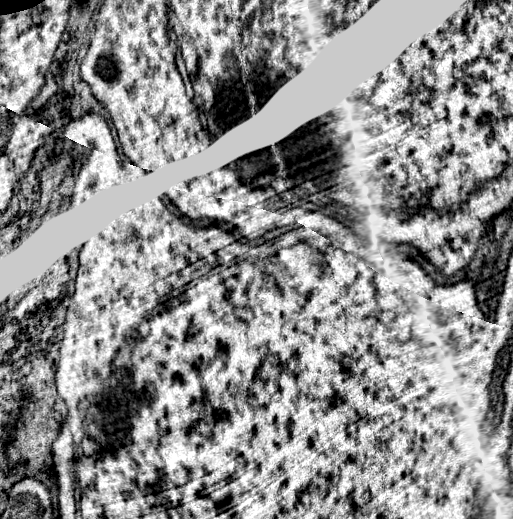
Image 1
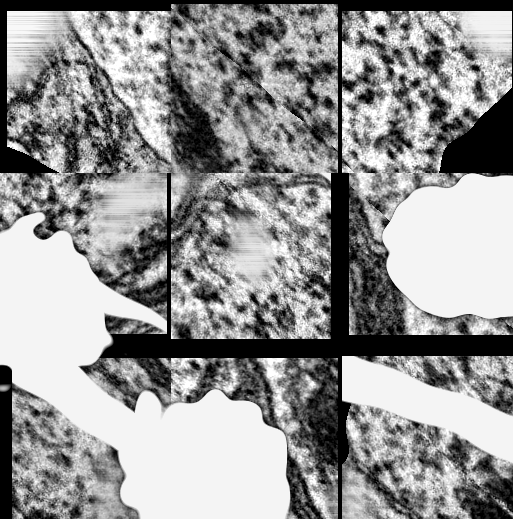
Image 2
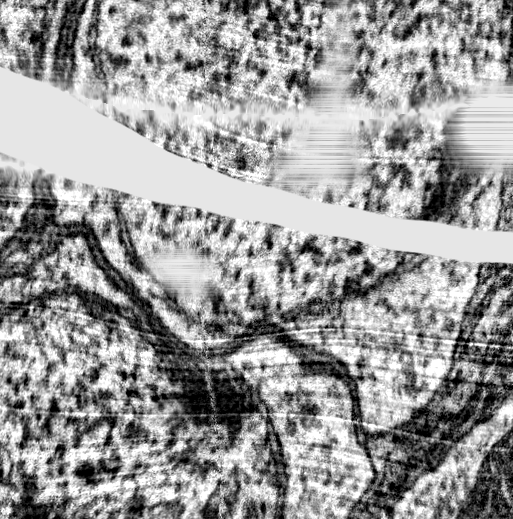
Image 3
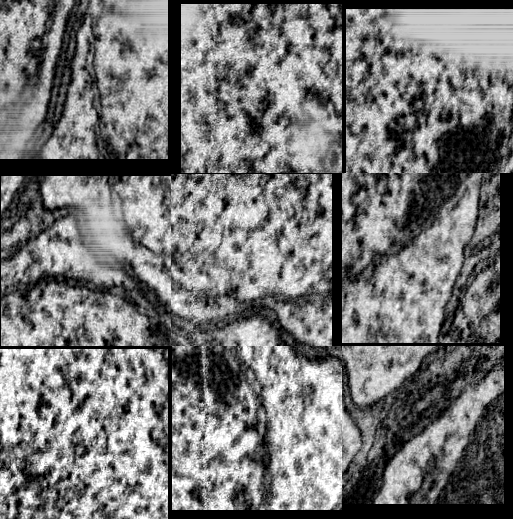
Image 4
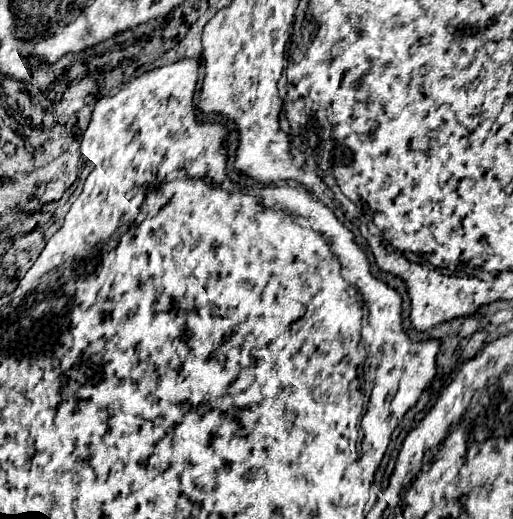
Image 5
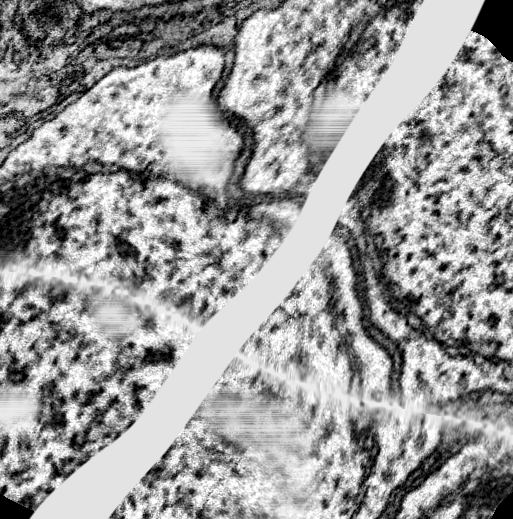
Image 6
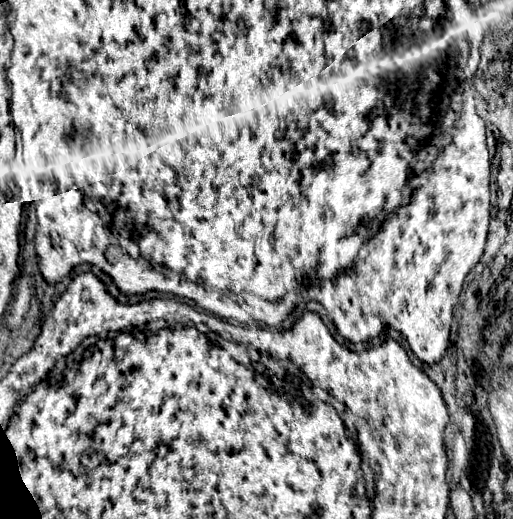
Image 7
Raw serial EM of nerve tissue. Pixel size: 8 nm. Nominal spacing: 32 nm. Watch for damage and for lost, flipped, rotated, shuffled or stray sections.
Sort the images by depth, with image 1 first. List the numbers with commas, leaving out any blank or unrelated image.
1, 2, 3, 4, 5, 6, 7

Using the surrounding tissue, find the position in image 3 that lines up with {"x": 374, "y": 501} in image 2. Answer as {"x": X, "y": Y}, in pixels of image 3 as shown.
{"x": 295, "y": 503}

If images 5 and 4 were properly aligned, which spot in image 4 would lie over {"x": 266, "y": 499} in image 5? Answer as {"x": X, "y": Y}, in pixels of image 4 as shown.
{"x": 205, "y": 46}

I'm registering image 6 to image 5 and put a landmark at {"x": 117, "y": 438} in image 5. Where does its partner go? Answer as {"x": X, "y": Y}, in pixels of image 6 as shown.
{"x": 61, "y": 359}

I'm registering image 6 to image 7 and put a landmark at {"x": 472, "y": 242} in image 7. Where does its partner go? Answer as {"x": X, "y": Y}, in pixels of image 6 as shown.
{"x": 109, "y": 87}

